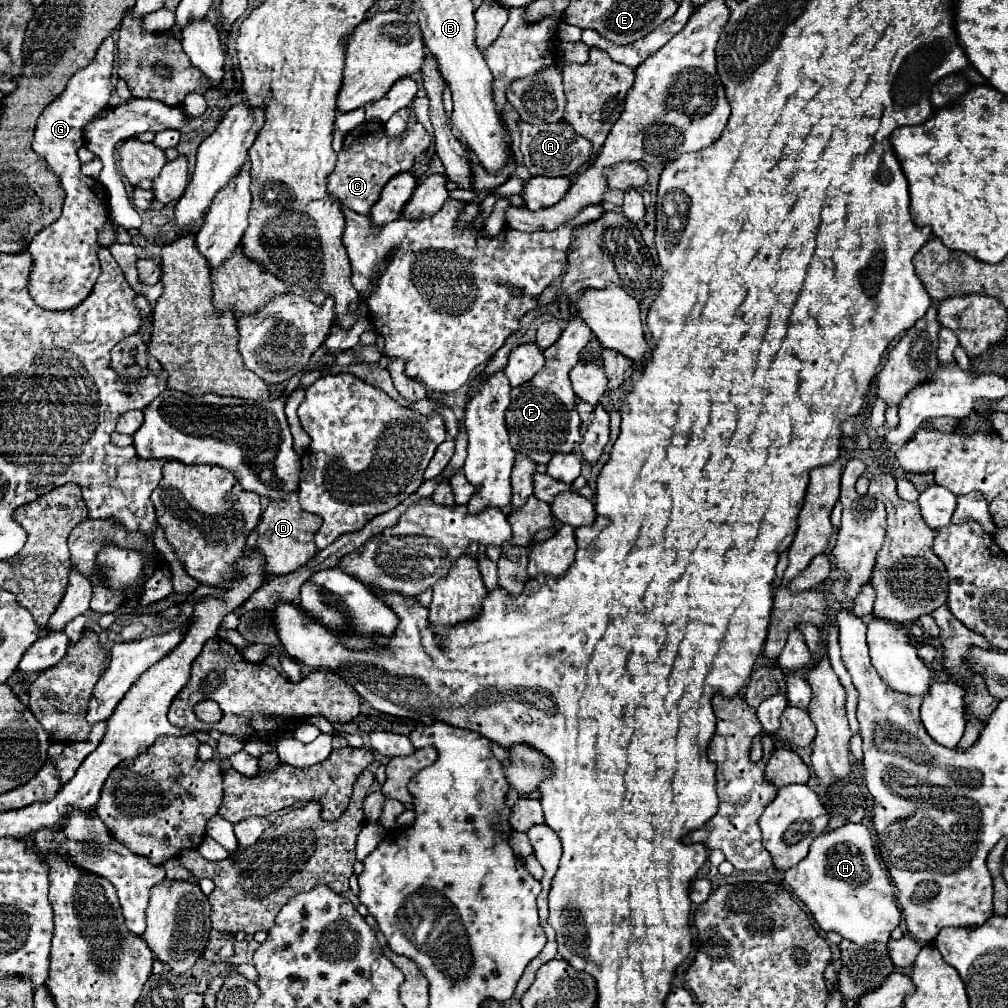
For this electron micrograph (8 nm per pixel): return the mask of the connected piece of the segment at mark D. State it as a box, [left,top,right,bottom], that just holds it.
[256,497,322,577]

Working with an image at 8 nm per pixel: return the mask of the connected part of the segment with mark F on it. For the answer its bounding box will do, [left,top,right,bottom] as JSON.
[506,311,592,465]

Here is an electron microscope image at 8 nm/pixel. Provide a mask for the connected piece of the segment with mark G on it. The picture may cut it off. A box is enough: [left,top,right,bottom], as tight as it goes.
[28,37,132,311]

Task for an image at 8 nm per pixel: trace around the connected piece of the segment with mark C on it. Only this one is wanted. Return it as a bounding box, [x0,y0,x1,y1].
[328,121,432,215]

